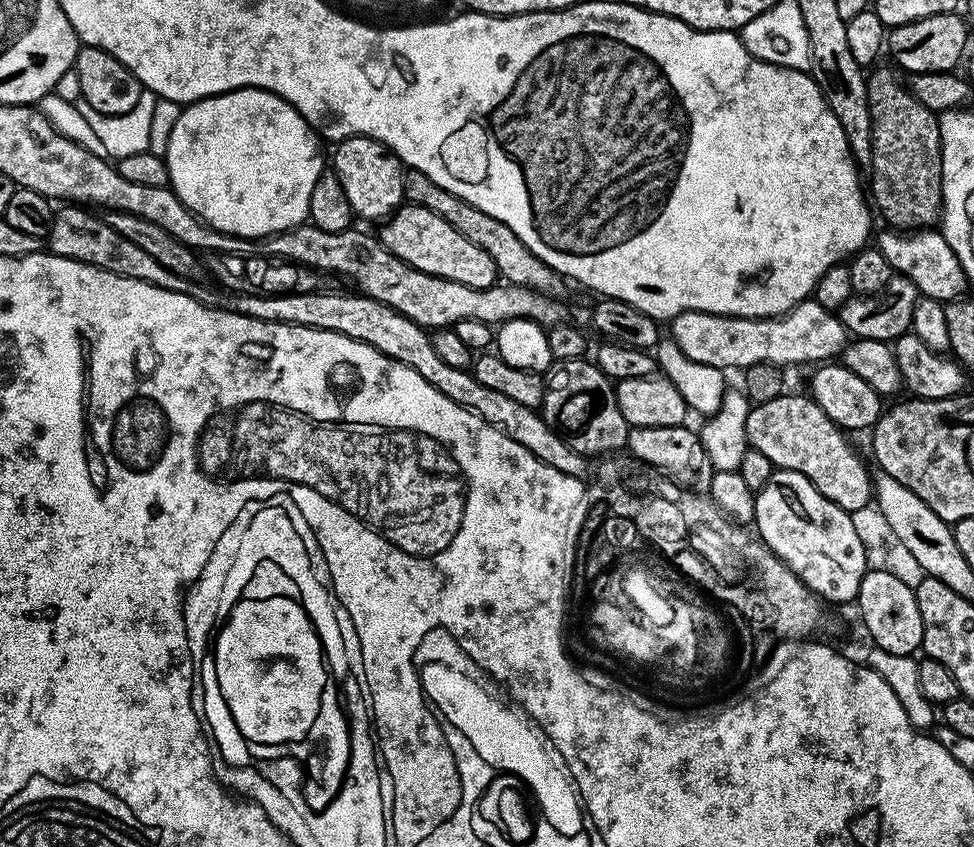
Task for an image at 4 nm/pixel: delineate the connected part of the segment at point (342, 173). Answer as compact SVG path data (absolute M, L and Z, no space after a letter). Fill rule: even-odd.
M348 136L335 145L336 153L330 156L330 168L335 172L338 182L342 182L342 190L346 190L346 198L350 198L350 206L357 217L364 220L383 221L392 215L404 198L404 174L405 165L387 148L381 140L375 140L369 136Z

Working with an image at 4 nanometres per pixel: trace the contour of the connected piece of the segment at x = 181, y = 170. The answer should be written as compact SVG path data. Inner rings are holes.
M236 88L233 92L223 92L221 96L205 96L185 107L180 117L174 123L170 132L169 146L166 159L168 162L168 182L172 193L192 211L195 216L207 222L209 228L225 232L231 236L240 236L243 240L253 242L261 238L275 236L277 232L284 232L287 228L297 227L308 220L310 194L314 191L314 182L318 182L320 173L325 171L326 156L320 153L322 140L319 135L304 121L297 108L286 103L280 96L266 92L263 88Z

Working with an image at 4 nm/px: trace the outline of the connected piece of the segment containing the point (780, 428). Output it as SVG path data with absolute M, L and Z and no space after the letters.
M783 394L774 398L772 401L762 401L753 403L748 409L746 418L746 438L751 451L760 452L766 458L770 458L773 469L781 472L797 472L802 474L830 502L834 502L842 510L849 514L857 514L864 507L871 505L874 500L872 491L872 472L864 465L862 457L856 453L856 448L847 440L845 429L840 428L818 406L811 398L811 395L789 396Z

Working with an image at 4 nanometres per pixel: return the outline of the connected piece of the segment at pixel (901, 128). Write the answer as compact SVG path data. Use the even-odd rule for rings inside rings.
M873 67L866 76L872 123L870 200L874 208L876 203L875 211L884 215L888 223L885 225L893 229L931 228L941 219L944 211L940 118L937 113L922 106L918 98L914 98L895 67L880 67Z

